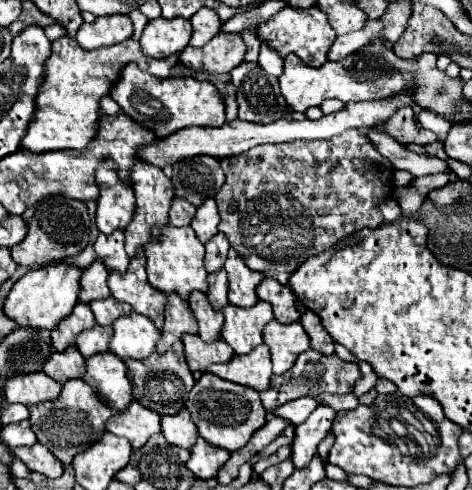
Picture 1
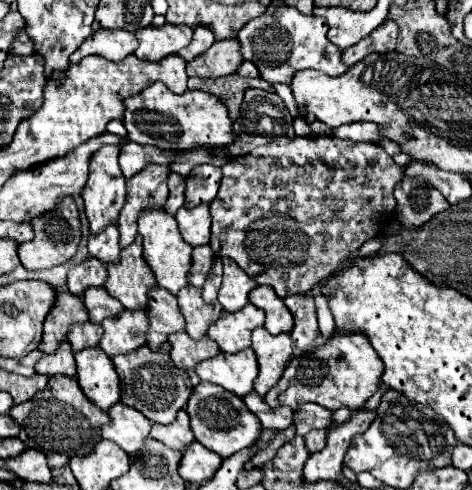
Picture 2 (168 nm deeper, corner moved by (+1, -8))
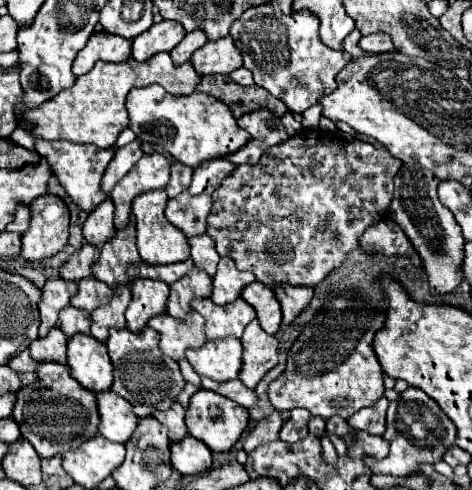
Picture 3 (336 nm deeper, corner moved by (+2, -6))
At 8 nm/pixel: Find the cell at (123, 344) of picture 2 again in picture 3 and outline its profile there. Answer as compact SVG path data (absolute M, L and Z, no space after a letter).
M116 286L116 290L112 290L112 300L104 306L98 306L96 310L92 310L90 314L90 334L96 336L100 342L108 340L108 330L110 328L124 328L126 326L126 318L124 312L132 300L130 288L128 286Z

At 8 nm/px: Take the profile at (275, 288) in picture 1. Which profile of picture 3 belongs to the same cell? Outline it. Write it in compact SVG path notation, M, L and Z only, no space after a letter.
M252 282L252 284L244 286L240 296L256 310L256 318L264 332L276 334L280 330L282 310L280 310L280 304L270 286L264 286L262 282Z

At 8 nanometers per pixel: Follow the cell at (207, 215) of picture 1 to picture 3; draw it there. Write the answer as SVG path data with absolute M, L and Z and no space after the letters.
M188 192L170 198L164 210L168 222L172 222L178 230L182 230L188 238L200 236L206 232L206 216L212 208L212 198L208 194L192 196Z

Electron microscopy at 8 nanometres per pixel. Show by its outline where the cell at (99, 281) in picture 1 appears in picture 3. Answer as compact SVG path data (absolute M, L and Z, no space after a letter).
M84 244L80 250L76 250L62 266L60 266L60 276L64 280L82 280L82 278L88 278L92 276L90 272L90 266L92 262L100 256L100 250L92 244Z

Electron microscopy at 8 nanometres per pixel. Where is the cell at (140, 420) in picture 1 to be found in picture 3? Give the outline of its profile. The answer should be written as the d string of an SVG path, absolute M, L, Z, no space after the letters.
M112 390L98 392L96 400L100 414L100 434L112 442L128 442L128 438L136 430L138 420L132 412L132 406L118 394L112 394Z

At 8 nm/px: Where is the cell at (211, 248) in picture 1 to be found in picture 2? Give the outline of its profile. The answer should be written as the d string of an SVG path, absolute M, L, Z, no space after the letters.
M197 246L193 250L193 270L191 270L191 284L201 288L203 282L207 280L211 268L213 268L213 260L215 260L215 252L207 246Z

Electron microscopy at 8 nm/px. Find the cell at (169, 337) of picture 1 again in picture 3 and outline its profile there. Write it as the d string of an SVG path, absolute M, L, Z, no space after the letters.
M132 280L132 302L126 310L126 326L128 330L140 334L146 328L152 316L166 312L168 302L168 284L160 280Z

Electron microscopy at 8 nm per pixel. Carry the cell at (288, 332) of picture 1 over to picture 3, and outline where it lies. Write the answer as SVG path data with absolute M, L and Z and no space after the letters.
M252 320L244 336L240 338L244 346L244 366L240 368L240 382L254 388L260 378L278 364L278 340L266 334L256 320Z

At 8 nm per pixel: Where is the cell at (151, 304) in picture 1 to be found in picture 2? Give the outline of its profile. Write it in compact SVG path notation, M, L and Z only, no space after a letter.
M137 234L135 242L131 246L127 246L125 250L121 250L121 262L119 264L109 264L107 266L107 282L105 282L105 290L117 298L127 310L147 310L149 304L149 290L153 290L157 286L155 276L151 272L151 268L147 266L147 262L141 256L141 236Z

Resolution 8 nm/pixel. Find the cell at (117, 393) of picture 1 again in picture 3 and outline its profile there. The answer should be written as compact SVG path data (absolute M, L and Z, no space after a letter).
M74 334L68 338L68 368L72 378L94 394L112 386L112 364L106 344L96 342L90 334Z

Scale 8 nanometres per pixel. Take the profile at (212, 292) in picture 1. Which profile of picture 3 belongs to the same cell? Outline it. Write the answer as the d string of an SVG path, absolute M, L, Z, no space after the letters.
M200 234L200 238L188 238L188 244L190 244L190 254L192 254L194 264L200 270L208 272L208 276L214 276L220 256L216 252L212 238L208 234Z

